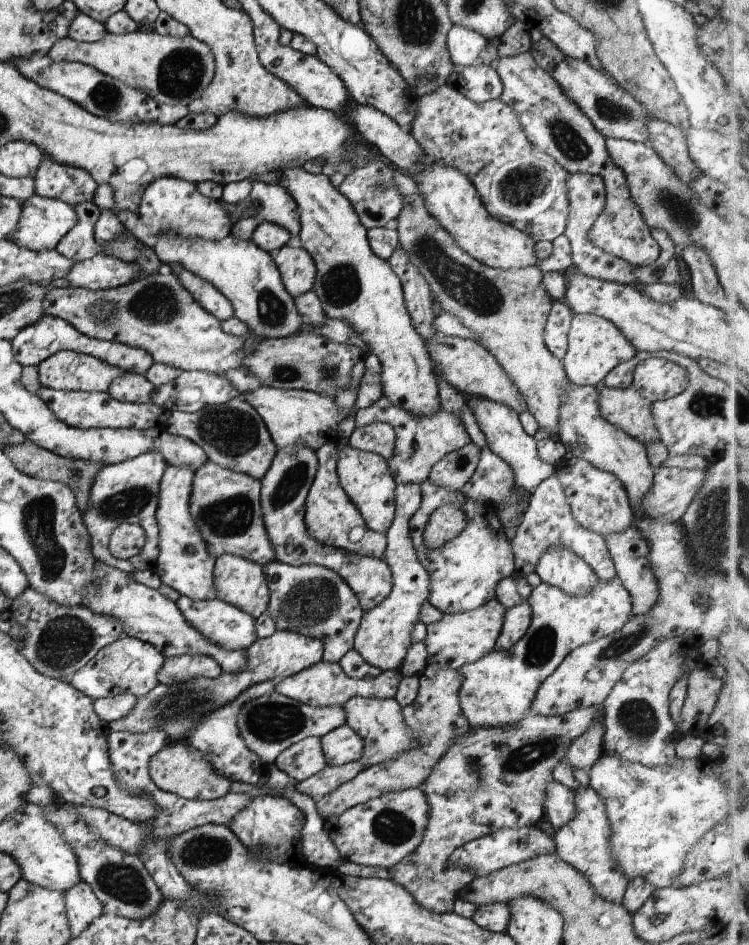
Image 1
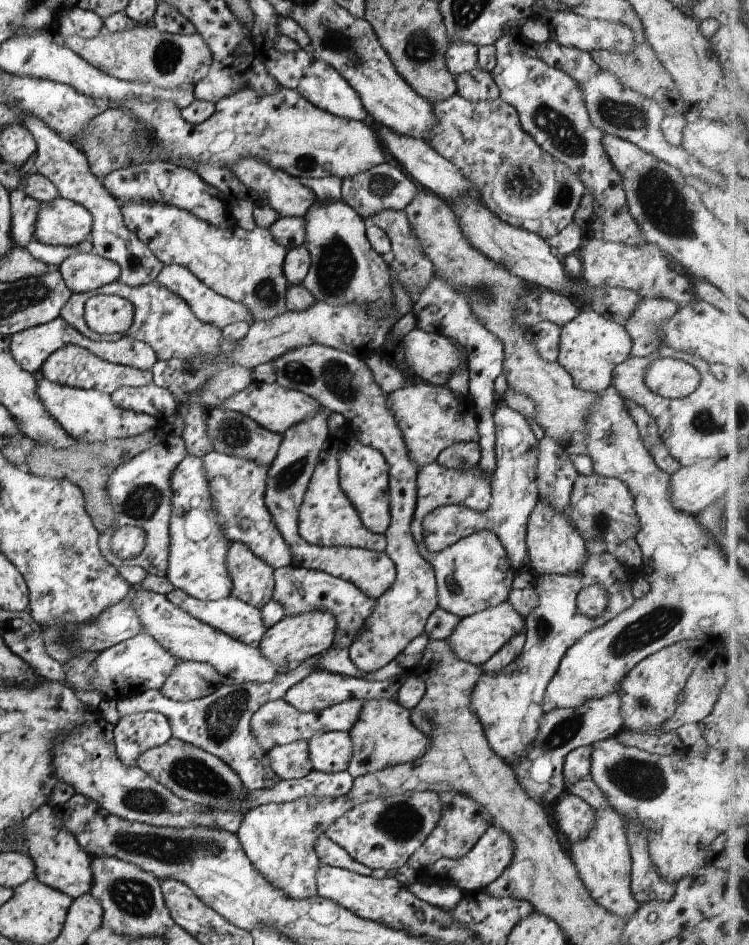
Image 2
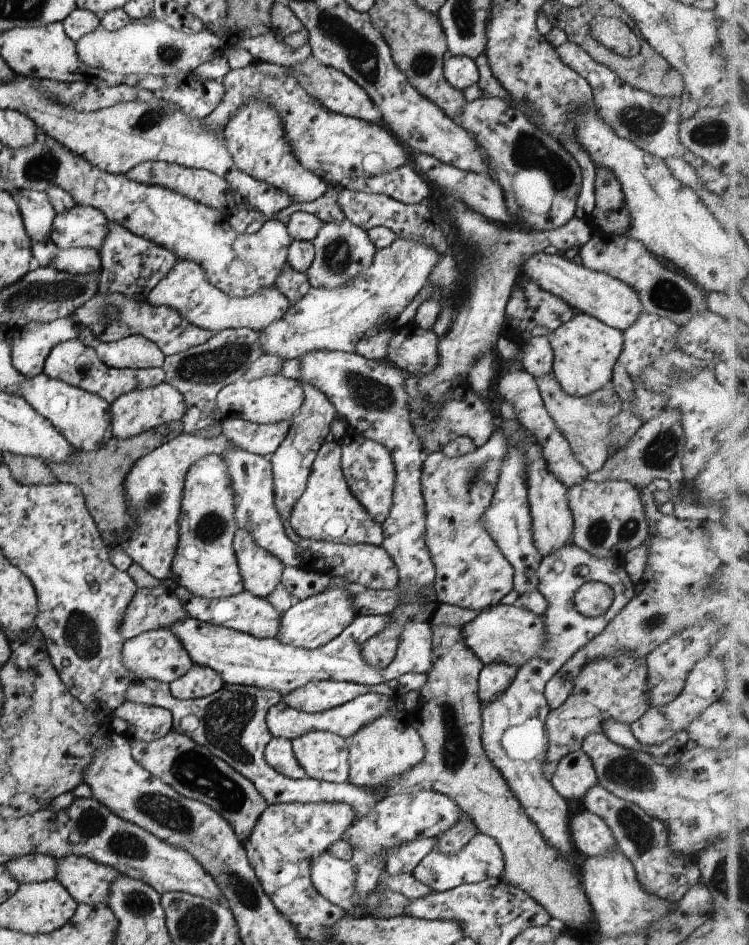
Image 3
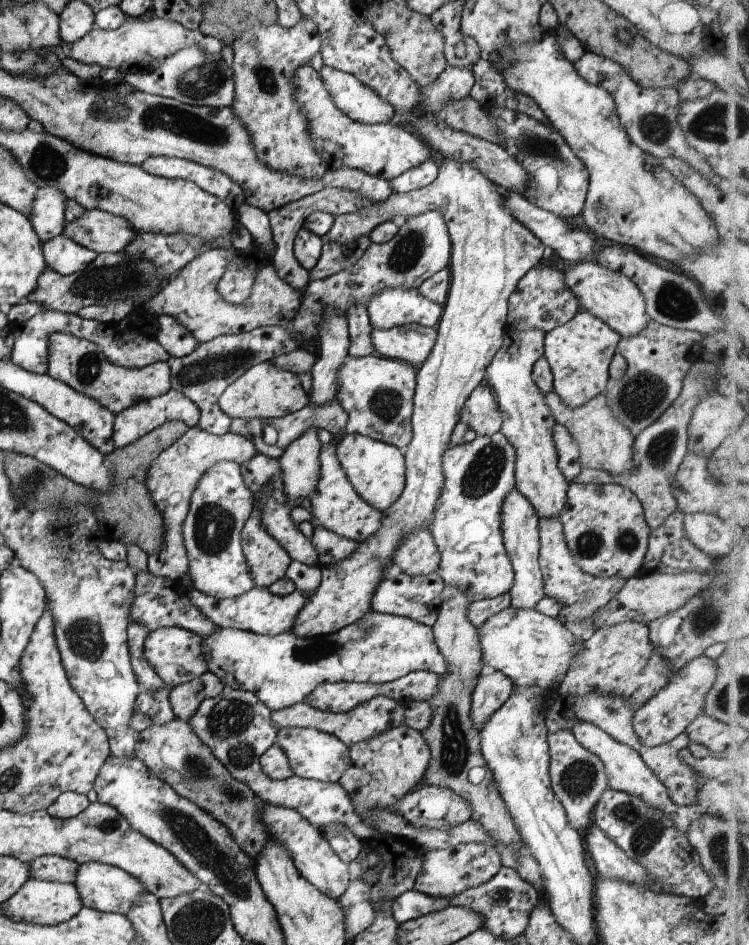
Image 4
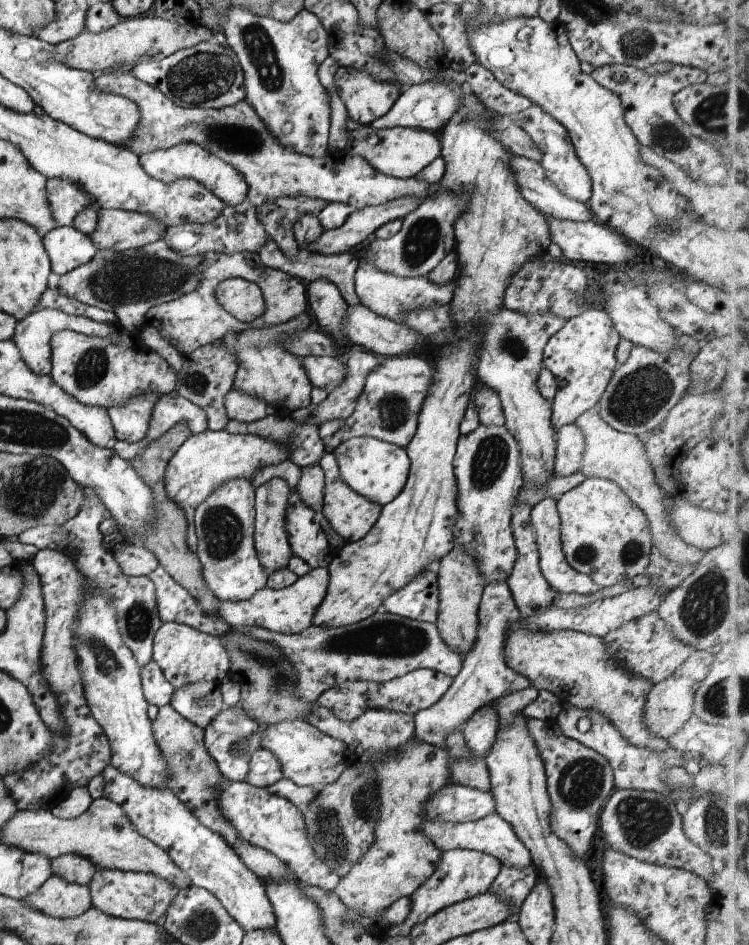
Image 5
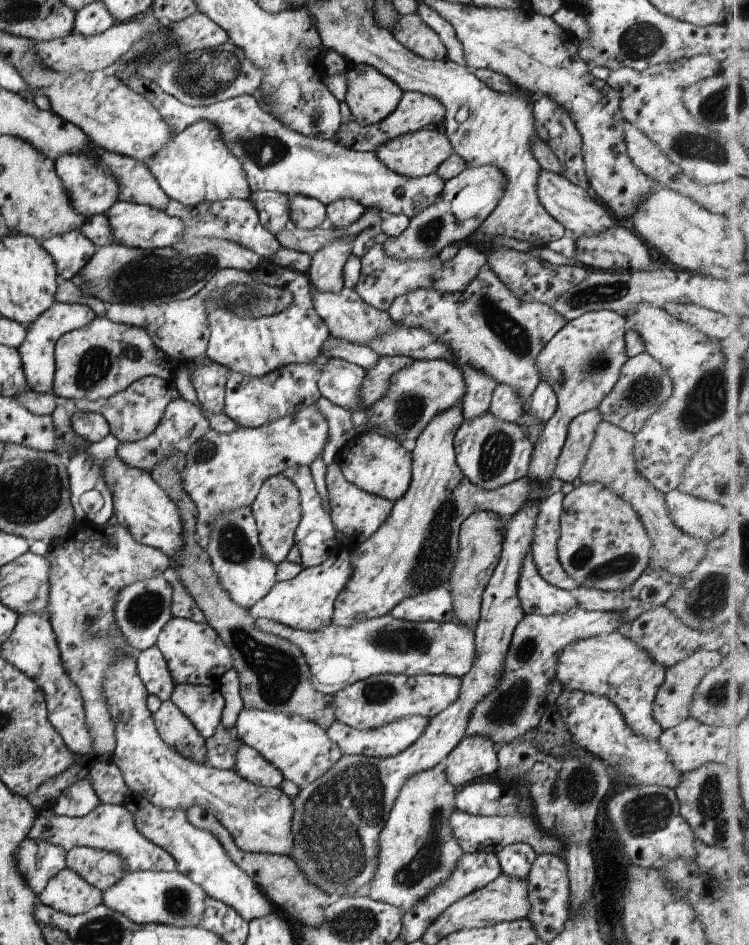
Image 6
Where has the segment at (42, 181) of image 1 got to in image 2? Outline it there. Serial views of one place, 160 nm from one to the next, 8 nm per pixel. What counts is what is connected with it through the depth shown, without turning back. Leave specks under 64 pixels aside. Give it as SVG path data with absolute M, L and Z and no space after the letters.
M23 115L23 124L37 142L35 171L54 184L60 197L80 203L92 215L89 240L93 244L93 253L118 264L121 268L118 281L121 283L135 287L156 279L165 264L126 226L117 200L105 189L101 180L94 176L86 155L76 144L58 136L57 132L36 117Z

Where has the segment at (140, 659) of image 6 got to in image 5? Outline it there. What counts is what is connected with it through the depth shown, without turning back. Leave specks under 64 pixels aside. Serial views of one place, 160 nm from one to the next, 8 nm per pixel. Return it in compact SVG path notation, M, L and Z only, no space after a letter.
M154 659L141 668L141 681L149 705L160 708L171 704L175 688L169 680L166 680L162 669Z

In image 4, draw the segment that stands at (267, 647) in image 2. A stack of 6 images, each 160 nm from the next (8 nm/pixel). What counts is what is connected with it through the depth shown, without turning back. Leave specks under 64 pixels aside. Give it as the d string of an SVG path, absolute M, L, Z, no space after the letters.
M445 159L440 166L438 176L427 187L404 193L391 194L385 201L376 203L366 196L346 188L323 188L318 192L305 196L293 203L271 210L267 215L273 236L274 252L270 264L275 268L278 276L286 281L292 288L304 291L309 285L311 276L296 260L293 251L294 239L297 232L303 228L304 221L309 214L322 211L335 215L330 232L326 235L331 241L346 244L357 239L360 235L368 235L371 230L382 221L392 221L401 227L412 216L430 210L442 213L449 237L451 238L452 256L449 262L452 281L448 289L446 302L440 320L437 322L437 337L432 352L428 358L418 366L416 371L416 386L413 392L413 411L411 414L411 427L413 437L404 450L405 455L405 487L399 499L390 505L383 514L381 527L368 540L359 543L359 547L343 561L325 566L320 570L320 584L308 596L305 606L296 615L292 632L299 637L312 639L322 635L332 634L342 630L345 626L354 624L371 609L371 598L378 583L386 574L386 570L393 564L393 554L401 543L401 538L418 527L430 526L437 500L441 496L444 482L442 459L450 448L454 427L460 422L459 416L462 407L467 402L468 395L486 377L486 367L499 348L502 348L507 322L507 306L509 296L514 292L518 281L542 260L544 244L526 226L520 224L505 209L505 196L498 192L498 185L484 176L471 163Z

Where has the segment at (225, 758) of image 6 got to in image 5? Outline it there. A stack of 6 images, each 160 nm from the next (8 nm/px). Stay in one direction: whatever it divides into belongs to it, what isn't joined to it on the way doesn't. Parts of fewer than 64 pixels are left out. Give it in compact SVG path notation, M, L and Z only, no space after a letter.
M239 702L233 707L224 706L203 730L204 746L208 754L217 762L219 771L226 780L249 783L247 776L250 770L251 755L261 748L261 733L269 726L253 719Z

